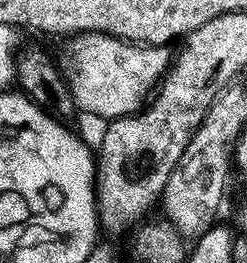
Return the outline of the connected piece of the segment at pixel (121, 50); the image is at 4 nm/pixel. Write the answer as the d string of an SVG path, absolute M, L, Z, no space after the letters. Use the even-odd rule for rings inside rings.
M76 34L67 44L68 56L72 59L70 91L76 107L81 113L100 115L104 122L139 113L161 87L174 60L167 47L127 44L103 34Z

